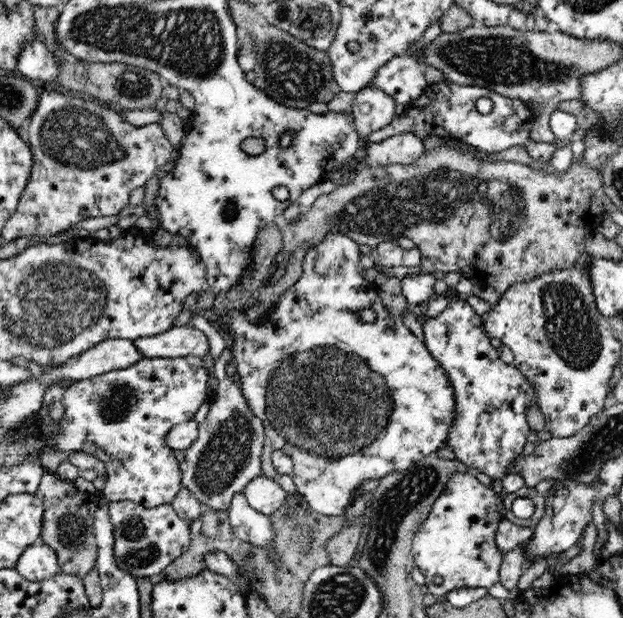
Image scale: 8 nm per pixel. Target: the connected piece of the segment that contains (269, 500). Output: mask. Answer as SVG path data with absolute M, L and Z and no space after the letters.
M263 474L252 480L242 493L255 511L268 516L284 504L287 495L281 484Z

